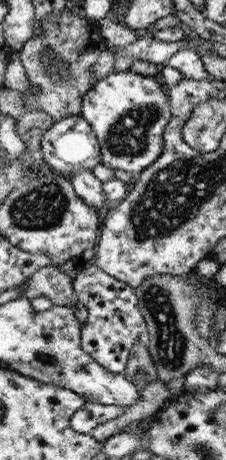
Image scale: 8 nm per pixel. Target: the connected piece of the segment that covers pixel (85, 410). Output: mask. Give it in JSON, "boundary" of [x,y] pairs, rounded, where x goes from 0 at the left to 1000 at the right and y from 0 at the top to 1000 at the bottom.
{"boundary":[[[372,878],[310,909],[310,928],[367,943],[403,943],[438,920],[473,917],[558,896],[566,885],[540,880]]]}

